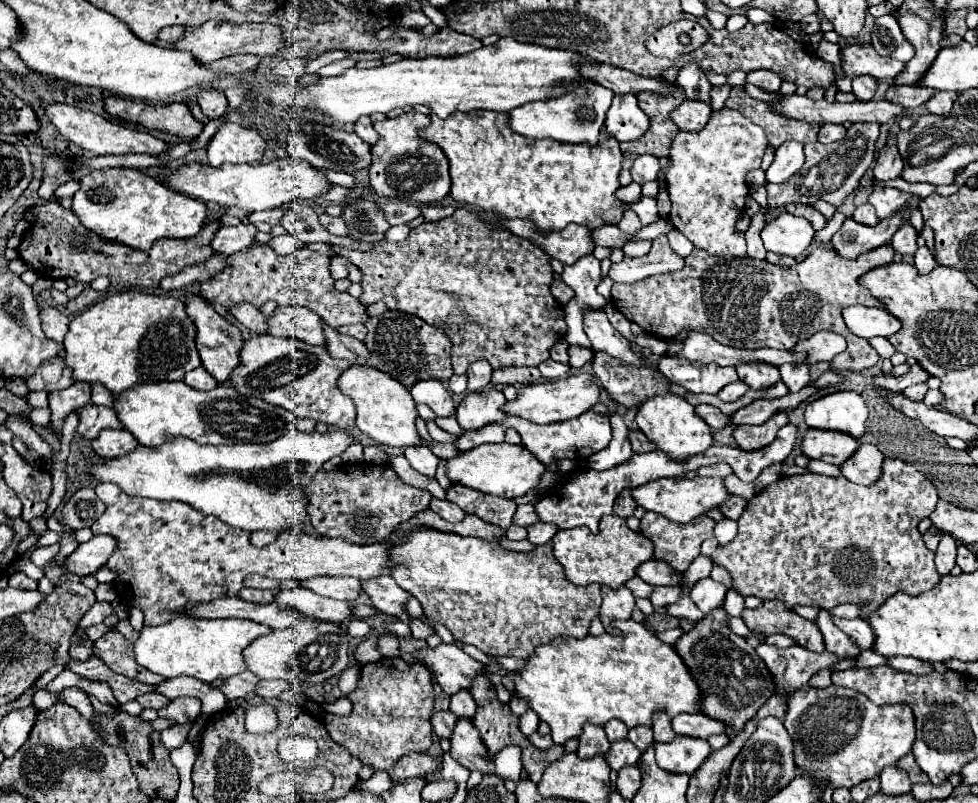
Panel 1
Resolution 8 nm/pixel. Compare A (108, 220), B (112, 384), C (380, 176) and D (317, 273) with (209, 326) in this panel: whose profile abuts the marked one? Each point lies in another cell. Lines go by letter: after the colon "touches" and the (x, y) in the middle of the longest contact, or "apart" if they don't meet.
A: apart
B: touches (195, 332)
C: apart
D: touches (204, 298)

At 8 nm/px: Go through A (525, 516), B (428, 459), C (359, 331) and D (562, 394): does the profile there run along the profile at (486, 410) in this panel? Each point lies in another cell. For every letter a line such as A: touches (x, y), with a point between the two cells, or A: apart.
A: apart
B: apart
C: apart
D: touches (505, 409)

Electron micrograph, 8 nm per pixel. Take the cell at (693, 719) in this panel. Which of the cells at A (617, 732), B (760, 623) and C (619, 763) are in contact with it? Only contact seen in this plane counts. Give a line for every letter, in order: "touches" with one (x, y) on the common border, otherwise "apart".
A: apart
B: apart
C: apart

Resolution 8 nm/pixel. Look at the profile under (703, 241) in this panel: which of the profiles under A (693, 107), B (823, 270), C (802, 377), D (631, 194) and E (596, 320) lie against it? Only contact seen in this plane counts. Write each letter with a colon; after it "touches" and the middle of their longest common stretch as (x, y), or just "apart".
A: touches (701, 129)
B: touches (719, 255)
C: apart
D: apart
E: apart

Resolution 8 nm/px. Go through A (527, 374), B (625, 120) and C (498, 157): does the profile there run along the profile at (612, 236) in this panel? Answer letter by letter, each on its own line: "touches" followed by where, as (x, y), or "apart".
A: apart
B: apart
C: touches (603, 225)

